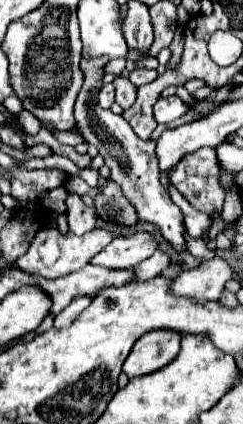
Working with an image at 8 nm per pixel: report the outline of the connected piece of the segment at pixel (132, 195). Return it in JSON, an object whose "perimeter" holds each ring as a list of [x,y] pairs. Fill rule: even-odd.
{"perimeter":[[[94,58],[94,60],[82,60],[82,72],[86,76],[84,86],[78,94],[76,100],[76,108],[74,108],[74,116],[76,116],[76,126],[80,130],[80,134],[84,136],[84,140],[88,144],[94,144],[100,152],[100,156],[104,158],[104,164],[110,168],[110,178],[122,188],[126,200],[130,200],[130,204],[136,208],[136,214],[140,220],[152,222],[156,224],[164,238],[168,242],[172,242],[172,246],[176,250],[184,250],[186,242],[182,238],[184,234],[184,218],[182,218],[182,210],[170,200],[166,188],[160,182],[160,168],[158,168],[158,156],[154,156],[154,144],[156,140],[140,140],[138,136],[134,136],[134,130],[130,128],[130,124],[114,114],[112,110],[102,110],[96,104],[96,96],[100,90],[100,80],[104,76],[102,68],[108,62],[108,58]]]}

